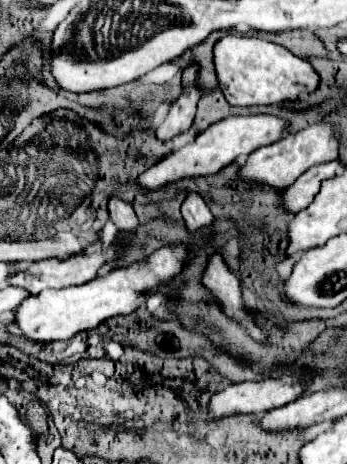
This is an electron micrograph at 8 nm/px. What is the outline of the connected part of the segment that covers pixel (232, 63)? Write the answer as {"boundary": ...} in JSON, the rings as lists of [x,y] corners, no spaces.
{"boundary":[[[225,36],[215,44],[215,68],[219,90],[231,106],[267,106],[295,102],[301,94],[311,94],[319,88],[319,74],[311,62],[293,56],[287,48],[261,38]]]}

